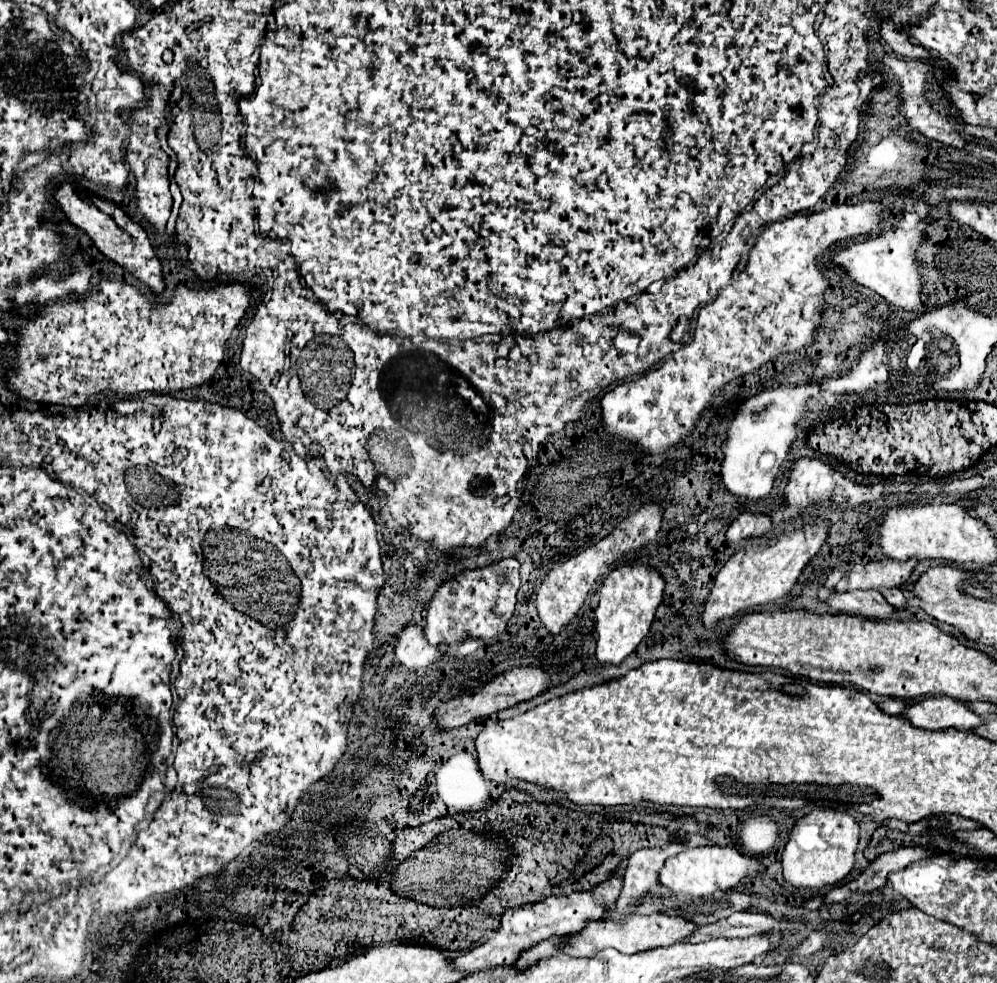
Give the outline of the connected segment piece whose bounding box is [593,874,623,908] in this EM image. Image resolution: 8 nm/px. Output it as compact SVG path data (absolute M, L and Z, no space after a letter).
M615 874L607 882L601 882L599 886L595 886L593 894L605 904L605 908L611 908L615 904L615 900L617 900L619 892L621 892L621 886L623 886L623 880L621 880L619 874Z

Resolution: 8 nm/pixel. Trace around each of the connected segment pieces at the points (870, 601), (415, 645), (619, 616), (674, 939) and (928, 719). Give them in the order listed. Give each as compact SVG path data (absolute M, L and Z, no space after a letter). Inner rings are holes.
M851 590L845 594L831 594L825 602L835 614L843 612L869 620L885 620L895 612L895 608L877 590Z
M409 626L399 634L395 654L407 668L413 670L427 668L442 657L442 653L436 647L429 646L419 626Z
M637 562L615 568L609 572L605 578L601 590L599 590L599 606L597 606L597 660L603 664L613 664L619 666L635 648L639 642L649 634L653 616L657 606L661 604L663 598L663 588L665 582L659 576L657 570L641 566Z
M633 914L627 920L587 922L587 926L581 932L571 934L571 940L563 948L563 952L571 954L573 957L591 957L601 948L615 948L623 954L635 954L635 952L641 952L641 950L651 950L651 948L671 946L671 944L683 942L695 930L699 930L699 926L693 920L687 920L687 918L681 918L681 916L667 916L667 914L641 916L641 914Z
M929 696L927 700L913 702L903 716L909 718L913 726L927 730L973 730L981 726L981 718L973 714L973 710L967 710L965 702L945 696Z

